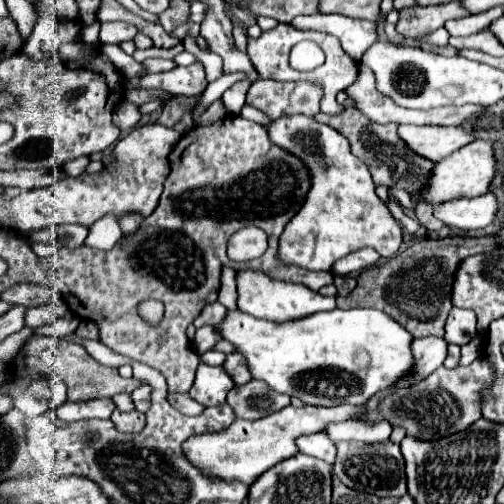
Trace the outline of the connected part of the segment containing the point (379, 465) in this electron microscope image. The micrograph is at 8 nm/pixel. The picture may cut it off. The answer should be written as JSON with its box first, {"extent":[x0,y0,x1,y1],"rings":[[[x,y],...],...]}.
{"extent":[334,440,406,498],"rings":[[[384,440],[380,444],[364,444],[364,442],[334,442],[336,444],[336,462],[334,476],[340,478],[346,486],[354,490],[362,490],[376,496],[394,496],[400,498],[406,494],[406,474],[404,474],[404,456],[400,452],[400,444],[392,440]]]}

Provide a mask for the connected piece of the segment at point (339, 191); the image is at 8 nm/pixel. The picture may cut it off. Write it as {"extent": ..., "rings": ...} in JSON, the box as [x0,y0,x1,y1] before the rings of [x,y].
{"extent":[266,116,402,272],"rings":[[[282,116],[280,120],[272,120],[266,130],[268,130],[272,144],[284,148],[286,152],[292,152],[294,156],[300,156],[300,160],[304,160],[304,166],[312,174],[310,190],[306,194],[306,200],[304,200],[300,212],[296,212],[296,216],[286,224],[286,228],[280,236],[280,258],[286,264],[302,266],[308,270],[326,270],[328,272],[328,270],[332,270],[332,264],[338,258],[342,258],[354,250],[360,250],[364,246],[374,248],[384,258],[390,258],[398,252],[398,246],[402,244],[402,228],[392,218],[392,214],[384,206],[384,202],[376,196],[368,166],[364,166],[364,162],[360,162],[350,152],[350,144],[340,132],[336,132],[334,128],[320,124],[308,116]]]}

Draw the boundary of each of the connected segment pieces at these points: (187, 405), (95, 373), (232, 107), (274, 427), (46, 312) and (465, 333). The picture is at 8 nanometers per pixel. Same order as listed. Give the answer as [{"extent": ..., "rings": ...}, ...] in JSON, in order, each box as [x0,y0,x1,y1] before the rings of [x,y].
[{"extent":[170,394,204,416],"rings":[[[172,394],[170,396],[170,404],[180,410],[182,414],[188,414],[188,416],[196,416],[204,410],[202,404],[196,404],[196,400],[192,400],[188,394]]]},{"extent":[6,334,140,402],"rings":[[[32,334],[24,344],[22,348],[18,350],[18,354],[6,364],[6,372],[12,374],[12,380],[8,380],[8,390],[16,390],[16,388],[26,388],[26,384],[34,378],[48,378],[48,383],[50,385],[50,380],[52,378],[58,378],[66,384],[66,390],[68,390],[68,400],[70,402],[86,402],[86,400],[94,400],[94,398],[104,398],[104,396],[116,396],[120,392],[132,392],[134,388],[140,386],[138,380],[134,378],[122,378],[118,374],[116,368],[106,368],[102,364],[98,364],[82,344],[76,344],[76,342],[68,342],[68,340],[60,340],[60,338],[50,338],[50,336],[38,336],[38,334]]]},{"extent":[222,80,250,114],"rings":[[[242,80],[240,84],[236,82],[234,86],[230,86],[224,94],[222,94],[222,104],[226,108],[226,112],[236,112],[240,114],[242,106],[244,106],[244,100],[246,100],[246,90],[250,88],[250,82],[248,80]]]},{"extent":[182,404,380,486],"rings":[[[342,404],[336,408],[288,406],[272,416],[266,416],[266,418],[260,418],[254,422],[238,418],[224,432],[208,432],[208,434],[200,434],[200,436],[190,436],[182,444],[182,452],[188,458],[188,462],[194,468],[200,468],[200,472],[204,472],[206,476],[216,476],[218,480],[242,480],[244,486],[250,486],[268,468],[272,468],[274,464],[278,464],[298,452],[298,448],[294,444],[294,440],[298,436],[322,432],[328,422],[338,422],[338,420],[346,420],[352,416],[364,416],[370,420],[380,418],[380,416],[366,414],[364,406],[348,406],[348,404]]]},{"extent":[25,305,56,328],"rings":[[[51,305],[28,308],[25,313],[25,323],[31,328],[50,324],[56,319],[54,308]]]},{"extent":[444,308,476,344],"rings":[[[452,308],[446,320],[446,334],[444,340],[450,344],[468,344],[470,338],[476,334],[476,314],[464,308]]]}]

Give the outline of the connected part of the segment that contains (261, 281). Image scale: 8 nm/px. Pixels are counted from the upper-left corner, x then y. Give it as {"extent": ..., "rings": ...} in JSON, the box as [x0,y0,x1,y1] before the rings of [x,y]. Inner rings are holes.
{"extent":[236,270,336,322],"rings":[[[240,270],[236,274],[236,284],[238,284],[238,308],[256,318],[284,322],[284,320],[304,318],[304,316],[310,316],[310,314],[316,314],[322,310],[336,308],[334,298],[322,296],[322,294],[306,288],[304,284],[274,280],[270,276],[264,276],[264,272],[256,272],[256,270]]]}

